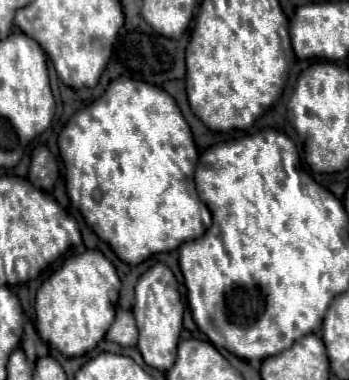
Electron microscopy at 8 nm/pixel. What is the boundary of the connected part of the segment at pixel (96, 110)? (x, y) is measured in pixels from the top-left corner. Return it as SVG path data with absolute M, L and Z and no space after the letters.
M117 77L109 83L109 87L105 89L105 93L101 97L97 97L89 107L80 109L63 127L63 131L59 133L59 155L63 159L65 165L65 183L67 183L67 195L71 199L71 205L77 207L81 211L81 215L85 217L87 225L95 231L95 235L109 243L111 249L117 253L117 257L129 265L139 265L145 259L149 259L155 253L165 253L165 251L173 251L177 249L181 243L191 241L193 237L201 237L201 233L212 224L212 215L208 207L199 198L194 181L193 171L195 171L195 163L197 163L197 147L193 143L193 135L186 120L184 119L175 99L163 91L161 87L149 85L145 81L135 81L129 77Z

